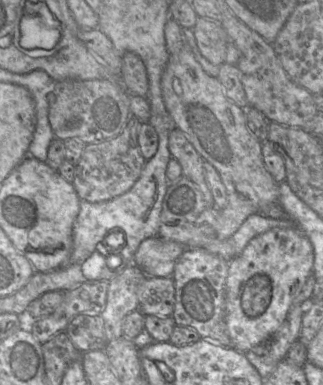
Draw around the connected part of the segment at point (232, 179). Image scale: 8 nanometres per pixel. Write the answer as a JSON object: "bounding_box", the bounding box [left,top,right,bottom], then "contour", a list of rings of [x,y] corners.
{"bounding_box":[161,43,279,240],"contour":[[[187,43],[177,54],[170,54],[162,74],[161,89],[165,107],[176,127],[185,134],[202,158],[218,171],[226,188],[227,203],[218,214],[217,236],[220,240],[229,239],[248,216],[257,213],[260,207],[278,201],[279,183],[265,168],[261,142],[247,127],[244,109],[228,99],[220,81],[204,71]]]}

